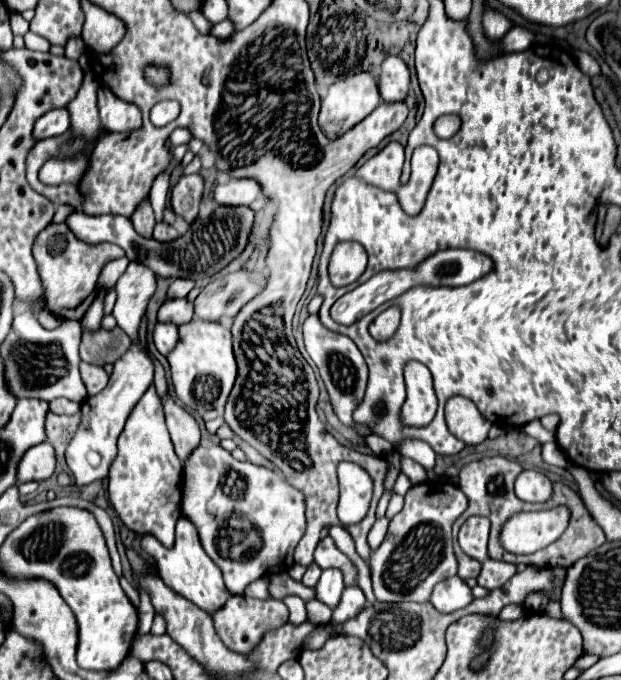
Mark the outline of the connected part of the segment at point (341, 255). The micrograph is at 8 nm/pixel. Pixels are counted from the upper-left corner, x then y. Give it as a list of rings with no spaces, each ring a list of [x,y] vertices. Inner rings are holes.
[[[357,242],[339,243],[329,261],[328,273],[333,286],[343,288],[365,272],[368,256],[365,248]]]

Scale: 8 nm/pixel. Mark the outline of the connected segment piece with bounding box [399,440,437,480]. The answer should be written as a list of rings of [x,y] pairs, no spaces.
[[[405,440],[405,442],[401,442],[399,452],[401,452],[403,456],[409,456],[411,460],[419,462],[419,464],[427,470],[428,479],[434,480],[437,478],[433,470],[437,455],[428,444],[419,442],[419,440],[411,440],[411,442]]]

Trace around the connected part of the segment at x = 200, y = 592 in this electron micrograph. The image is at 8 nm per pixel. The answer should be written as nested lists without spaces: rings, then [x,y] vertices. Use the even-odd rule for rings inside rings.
[[[181,516],[177,520],[177,528],[175,528],[175,544],[171,548],[165,548],[163,544],[159,544],[159,540],[151,534],[141,538],[141,550],[143,554],[147,554],[149,558],[155,560],[161,578],[165,580],[165,584],[169,588],[173,588],[177,594],[185,596],[187,600],[191,600],[193,604],[197,604],[199,608],[213,612],[217,610],[221,604],[225,604],[225,600],[231,596],[229,590],[223,584],[221,578],[221,570],[213,564],[213,560],[205,554],[205,550],[201,548],[197,530],[193,526],[193,522],[185,516]]]

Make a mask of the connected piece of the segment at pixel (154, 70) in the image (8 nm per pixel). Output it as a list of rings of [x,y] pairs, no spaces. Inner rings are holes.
[[[149,64],[143,70],[143,76],[149,84],[153,86],[161,86],[161,84],[169,84],[171,78],[171,70],[165,64]]]

